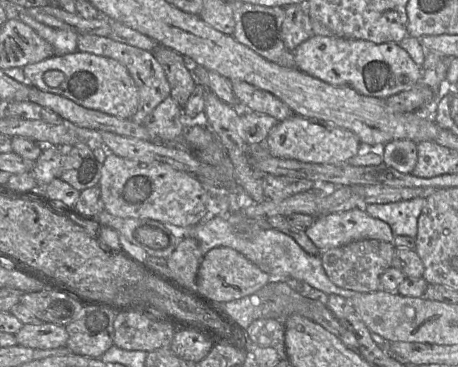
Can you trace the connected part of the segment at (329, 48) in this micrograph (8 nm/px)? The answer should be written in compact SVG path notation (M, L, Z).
M312 35L293 51L296 67L334 86L349 86L357 92L385 100L421 80L422 69L398 43L374 43L363 39Z

